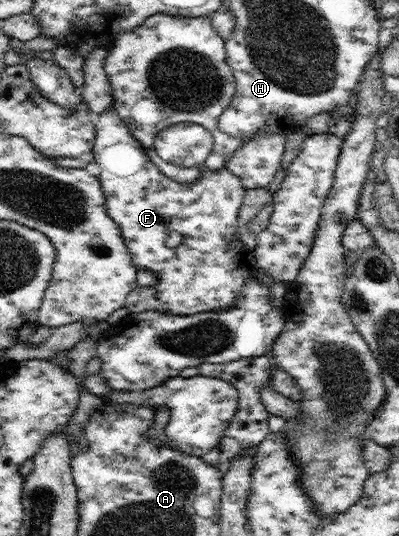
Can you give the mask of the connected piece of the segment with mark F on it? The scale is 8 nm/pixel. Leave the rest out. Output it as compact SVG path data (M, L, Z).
M115 107L103 111L95 123L94 160L100 169L99 184L105 195L108 216L120 227L125 244L138 268L152 270L158 277L156 288L136 287L126 298L130 314L161 311L172 315L194 315L205 311L233 308L248 276L255 271L253 250L249 250L237 234L238 209L246 189L230 170L208 170L192 185L180 185L163 175L148 158L145 148L132 135Z

